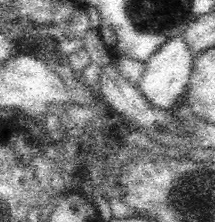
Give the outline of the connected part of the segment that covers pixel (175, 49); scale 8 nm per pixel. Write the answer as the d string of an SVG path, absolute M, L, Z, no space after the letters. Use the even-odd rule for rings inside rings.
M182 37L168 41L159 48L144 64L138 80L139 92L154 106L163 110L175 110L185 93L187 81L193 66L193 51L186 46Z

